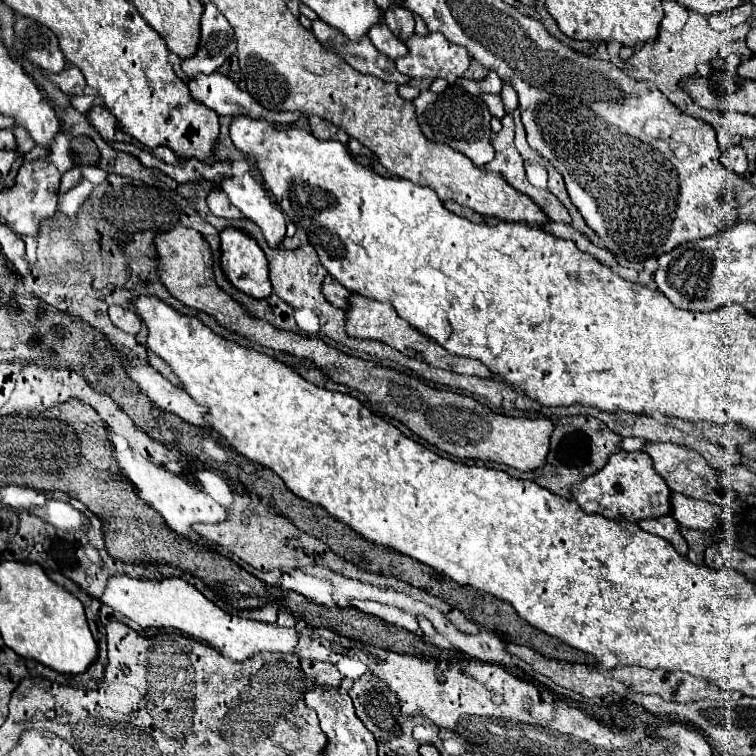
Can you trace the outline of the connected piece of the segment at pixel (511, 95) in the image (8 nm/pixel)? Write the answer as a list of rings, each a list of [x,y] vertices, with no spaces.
[[[503,82],[501,98],[503,98],[503,104],[505,104],[507,112],[513,112],[517,108],[517,92],[515,92],[515,88],[509,82]]]

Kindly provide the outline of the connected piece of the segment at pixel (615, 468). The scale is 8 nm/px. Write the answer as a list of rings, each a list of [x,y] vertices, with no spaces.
[[[615,452],[605,466],[583,482],[571,486],[573,500],[587,514],[601,514],[605,518],[625,518],[639,522],[645,518],[659,518],[669,514],[669,488],[665,480],[653,470],[651,458],[645,452]]]

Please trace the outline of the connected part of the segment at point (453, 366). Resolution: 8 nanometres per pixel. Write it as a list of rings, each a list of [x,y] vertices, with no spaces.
[[[351,294],[349,302],[351,302],[351,310],[347,312],[347,324],[345,324],[349,336],[379,340],[379,342],[399,350],[401,354],[405,354],[409,358],[421,358],[423,362],[427,362],[427,364],[431,364],[435,368],[441,368],[441,370],[453,370],[457,374],[471,374],[471,376],[477,376],[477,378],[495,378],[495,374],[491,370],[487,370],[481,362],[449,354],[443,346],[439,346],[431,338],[427,338],[425,334],[419,334],[419,330],[415,330],[403,318],[399,318],[399,314],[393,310],[393,306],[363,298],[359,294]]]

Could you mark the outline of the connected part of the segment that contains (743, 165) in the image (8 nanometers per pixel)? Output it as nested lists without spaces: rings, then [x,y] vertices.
[[[731,146],[721,154],[721,162],[725,168],[737,172],[737,174],[745,174],[747,170],[747,156],[745,150],[741,146]]]

